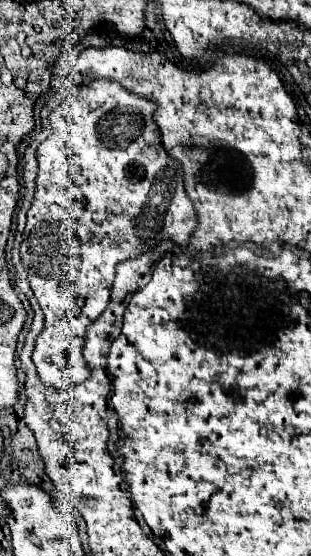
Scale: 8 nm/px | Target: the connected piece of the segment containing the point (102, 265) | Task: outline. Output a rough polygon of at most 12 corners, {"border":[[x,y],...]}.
{"border":[[154,100],[48,116],[20,248],[48,388],[90,376],[116,266],[198,226]]}

